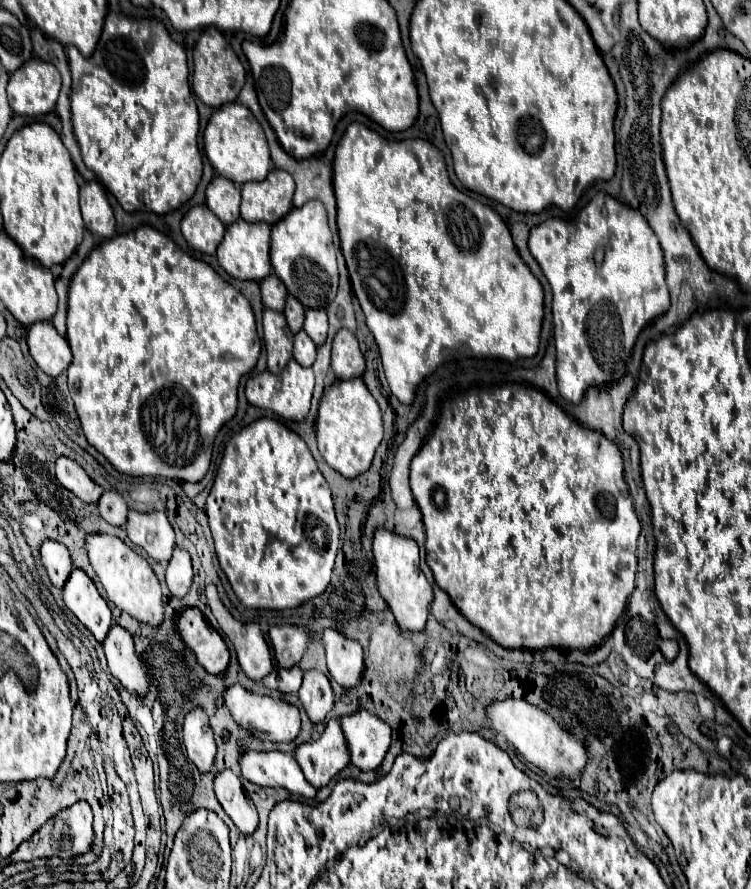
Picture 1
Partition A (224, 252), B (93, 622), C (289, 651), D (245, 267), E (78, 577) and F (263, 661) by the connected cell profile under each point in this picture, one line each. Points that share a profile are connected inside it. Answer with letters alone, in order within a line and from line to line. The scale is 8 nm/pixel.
A D
B E
C
F

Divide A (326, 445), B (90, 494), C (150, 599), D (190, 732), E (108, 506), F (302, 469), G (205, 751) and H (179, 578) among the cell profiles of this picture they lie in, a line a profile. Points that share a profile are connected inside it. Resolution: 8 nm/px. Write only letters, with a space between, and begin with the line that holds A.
A
B
C
D G
E
F
H

